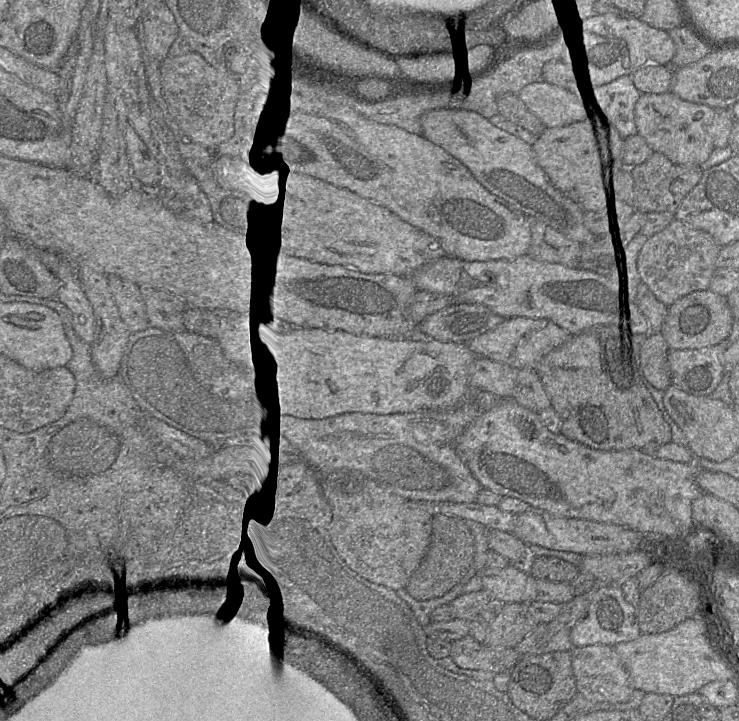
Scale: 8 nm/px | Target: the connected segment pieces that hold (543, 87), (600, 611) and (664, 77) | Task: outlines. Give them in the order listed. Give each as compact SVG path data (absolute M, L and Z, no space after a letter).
M543 80L528 84L517 95L543 124L553 128L573 122L582 113L587 86L563 89Z
M610 584L596 592L585 617L571 629L570 640L573 647L584 647L594 644L615 646L618 643L634 640L640 635L636 607L625 600L620 584Z
M646 64L632 75L641 94L659 94L671 91L674 69L660 64Z

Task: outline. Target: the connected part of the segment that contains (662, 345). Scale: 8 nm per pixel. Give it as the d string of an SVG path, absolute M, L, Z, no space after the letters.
M661 332L647 337L641 350L644 377L660 391L665 391L672 384L667 361L668 352L669 347Z

